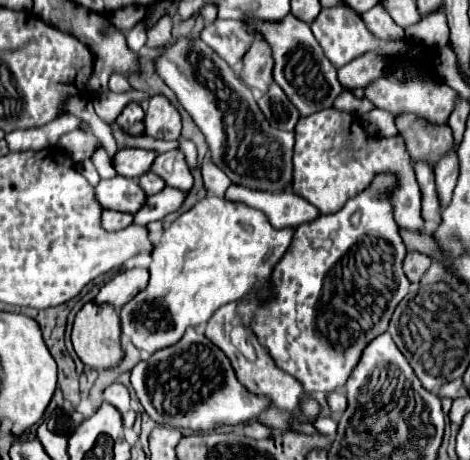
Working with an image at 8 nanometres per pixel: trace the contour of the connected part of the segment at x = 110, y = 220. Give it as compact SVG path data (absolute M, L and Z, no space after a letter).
M105 209L103 211L103 227L107 231L119 231L119 229L125 229L127 225L133 223L133 215L129 213L121 213L121 211L109 211Z

